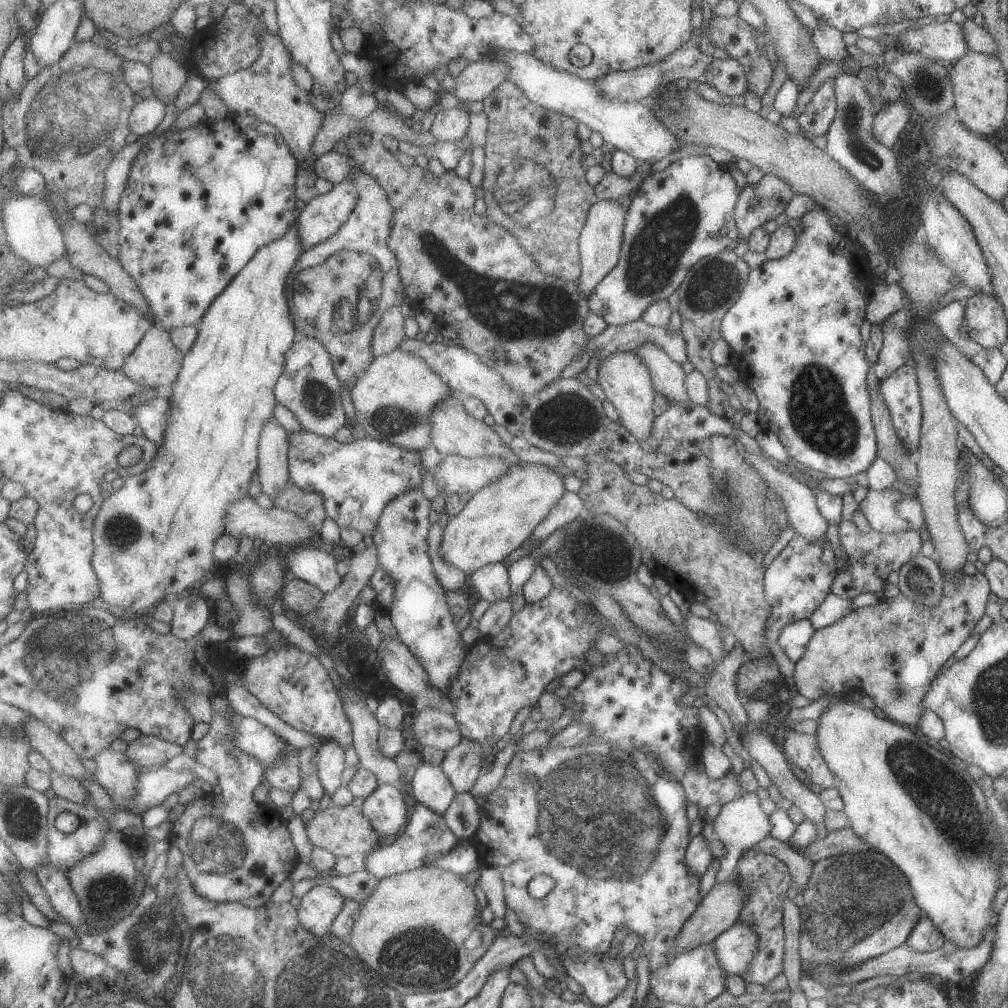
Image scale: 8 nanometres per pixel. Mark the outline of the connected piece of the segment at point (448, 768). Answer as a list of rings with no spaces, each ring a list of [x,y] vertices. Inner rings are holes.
[[[466,738],[458,747],[447,752],[443,768],[458,793],[470,793],[480,780],[483,774],[483,751],[480,742]]]

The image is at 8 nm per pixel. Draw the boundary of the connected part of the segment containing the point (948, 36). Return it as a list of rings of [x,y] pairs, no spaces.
[[[934,19],[927,26],[909,30],[901,35],[897,35],[896,37],[899,37],[899,36],[900,36],[900,41],[898,41],[894,45],[894,47],[900,47],[901,49],[904,49],[905,51],[916,52],[917,54],[920,54],[921,56],[927,57],[928,59],[942,60],[942,62],[948,65],[955,64],[958,60],[960,60],[960,58],[963,58],[969,52],[969,47],[968,47],[968,44],[966,43],[966,38],[965,38],[962,26],[960,24],[951,22],[950,20],[944,23],[938,23]]]

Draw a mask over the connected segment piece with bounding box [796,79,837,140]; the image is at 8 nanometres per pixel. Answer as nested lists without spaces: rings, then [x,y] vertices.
[[[826,80],[814,94],[812,101],[805,107],[802,114],[796,118],[801,129],[810,136],[827,134],[837,112],[837,97],[834,80]]]

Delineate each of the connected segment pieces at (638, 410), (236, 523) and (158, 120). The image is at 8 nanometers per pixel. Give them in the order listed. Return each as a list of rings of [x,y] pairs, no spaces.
[[[618,352],[602,361],[598,380],[602,390],[606,393],[607,401],[616,408],[621,425],[640,441],[653,437],[652,428],[657,418],[654,413],[655,389],[650,372],[645,368],[642,360],[635,356],[635,352]]]
[[[247,495],[242,500],[239,499],[231,505],[226,526],[226,533],[238,538],[240,541],[246,538],[258,538],[271,542],[275,546],[286,546],[292,543],[296,543],[297,546],[302,542],[309,543],[309,539],[312,540],[316,536],[320,537],[320,533],[315,532],[315,529],[307,522],[307,519],[276,506],[270,509],[262,508],[256,502],[256,498],[251,495]]]
[[[159,97],[143,98],[132,112],[133,134],[146,137],[154,134],[168,117],[167,103]]]

